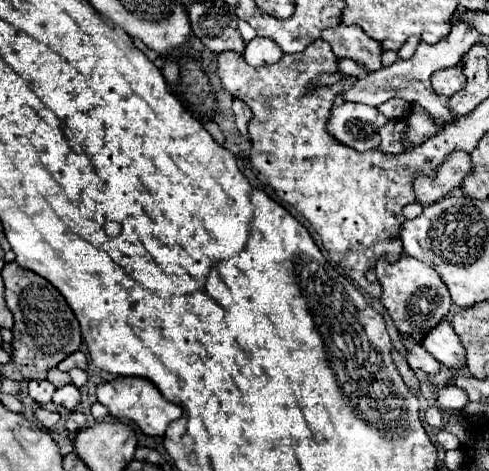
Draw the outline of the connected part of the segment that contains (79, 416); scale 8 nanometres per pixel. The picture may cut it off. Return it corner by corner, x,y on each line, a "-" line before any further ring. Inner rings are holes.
71,411
65,425
67,425
67,429
71,431
71,437
73,437
81,427
85,427
85,415
81,411

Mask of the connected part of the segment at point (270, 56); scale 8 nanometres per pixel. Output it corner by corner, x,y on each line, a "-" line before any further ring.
255,37
253,41
247,43
243,57
249,65
259,67
259,65
277,63
283,57
283,51
279,49
279,45
275,45
275,41
267,37

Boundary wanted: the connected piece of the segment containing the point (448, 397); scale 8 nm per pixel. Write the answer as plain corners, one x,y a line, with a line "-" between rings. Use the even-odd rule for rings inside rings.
437,387
437,405
443,411
461,411
469,403
467,395
459,387

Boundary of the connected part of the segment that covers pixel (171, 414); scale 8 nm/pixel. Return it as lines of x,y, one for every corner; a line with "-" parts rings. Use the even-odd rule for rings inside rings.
117,377
109,383
103,383
97,387
97,401
101,405
105,405
111,413
111,417
119,419
119,421
129,421
133,425
137,425
137,429
149,437
161,437
165,435
165,429
171,421
181,417
181,409
179,405
167,401
159,389
155,389
155,385
147,379
141,377

